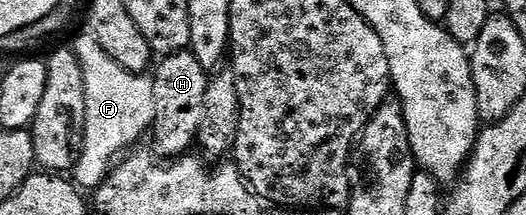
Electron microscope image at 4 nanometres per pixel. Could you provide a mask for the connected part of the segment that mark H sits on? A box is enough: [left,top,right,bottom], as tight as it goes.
[151,51,209,159]

